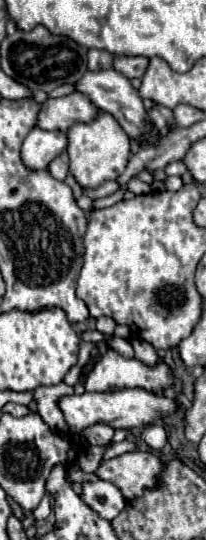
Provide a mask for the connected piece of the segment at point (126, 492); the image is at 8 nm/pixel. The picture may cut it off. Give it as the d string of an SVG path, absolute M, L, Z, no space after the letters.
M127 452L109 460L103 460L95 470L99 480L107 480L115 484L127 500L133 496L141 496L153 480L157 480L157 472L161 472L161 460L151 452Z

